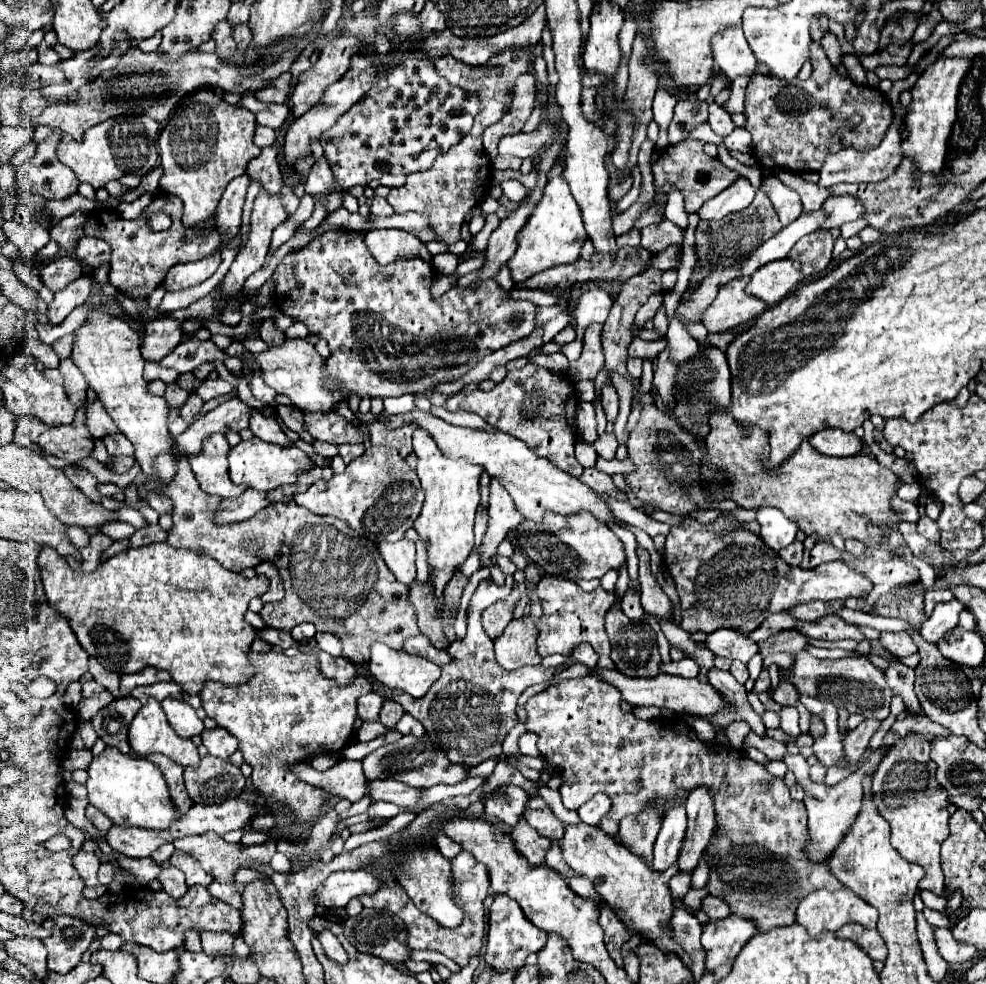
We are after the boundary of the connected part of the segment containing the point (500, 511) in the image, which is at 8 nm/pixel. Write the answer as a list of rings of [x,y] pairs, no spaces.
[[[491,479],[491,495],[489,495],[489,527],[483,535],[481,545],[477,547],[481,569],[493,569],[493,557],[497,553],[499,543],[507,537],[511,529],[515,529],[523,515],[515,509],[515,503],[511,501],[511,495],[503,489],[503,485],[497,479]]]

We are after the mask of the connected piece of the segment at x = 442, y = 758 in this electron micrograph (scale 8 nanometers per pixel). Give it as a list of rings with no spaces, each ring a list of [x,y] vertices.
[[[405,735],[401,737],[397,743],[391,745],[383,745],[377,751],[373,751],[371,755],[367,755],[363,759],[363,773],[367,777],[367,781],[373,779],[395,779],[401,781],[409,787],[415,789],[425,789],[437,783],[447,783],[447,785],[455,785],[467,779],[467,767],[465,765],[455,765],[451,761],[447,761],[447,755],[443,753],[443,749],[439,749],[429,737],[413,737],[413,735]]]

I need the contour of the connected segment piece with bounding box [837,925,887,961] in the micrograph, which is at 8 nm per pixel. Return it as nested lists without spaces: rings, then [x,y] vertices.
[[[845,925],[837,931],[837,935],[839,939],[855,941],[873,961],[885,961],[887,957],[885,943],[881,935],[877,933],[877,929],[863,929],[861,925]]]

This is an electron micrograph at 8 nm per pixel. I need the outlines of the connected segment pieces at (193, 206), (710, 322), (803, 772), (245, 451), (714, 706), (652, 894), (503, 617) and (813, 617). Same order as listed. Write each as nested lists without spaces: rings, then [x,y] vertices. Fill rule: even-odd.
[[[203,87],[189,95],[187,99],[195,101],[195,111],[187,115],[187,111],[175,111],[173,117],[169,117],[165,129],[159,135],[159,147],[161,147],[161,165],[165,169],[159,187],[163,191],[171,191],[185,203],[183,209],[183,225],[197,225],[199,221],[205,221],[215,215],[215,209],[219,205],[219,199],[223,195],[223,189],[229,185],[231,179],[245,173],[251,159],[259,157],[261,149],[253,143],[255,135],[255,113],[247,111],[239,105],[229,105],[223,99],[217,97],[215,89]]]
[[[739,277],[719,289],[715,301],[703,311],[701,317],[709,333],[723,333],[741,323],[749,323],[767,309],[763,301],[745,293],[747,281],[749,277]]]
[[[881,745],[879,749],[871,751],[869,759],[855,771],[851,773],[847,779],[843,779],[837,785],[823,785],[823,783],[813,783],[809,779],[809,765],[801,755],[791,755],[785,753],[783,763],[789,767],[789,771],[793,771],[797,783],[803,787],[805,797],[803,803],[807,807],[809,813],[809,835],[811,835],[811,843],[809,843],[809,859],[811,861],[825,861],[831,855],[831,849],[835,849],[835,845],[839,845],[839,841],[843,839],[843,833],[847,833],[847,829],[851,829],[851,821],[855,821],[859,809],[861,809],[861,799],[863,799],[863,777],[871,777],[875,773],[875,769],[879,767],[881,759],[887,755],[889,745]]]
[[[257,437],[249,439],[249,441],[241,441],[239,445],[235,445],[229,453],[229,475],[231,481],[237,485],[245,485],[245,487],[253,487],[259,491],[271,491],[279,485],[285,483],[295,483],[297,475],[301,471],[305,471],[305,463],[307,469],[311,469],[315,463],[311,461],[311,457],[307,457],[301,449],[297,447],[281,447],[275,443],[265,443]]]
[[[595,667],[591,671],[597,679],[611,683],[613,687],[619,689],[621,699],[629,705],[643,705],[643,707],[659,707],[659,709],[669,709],[669,711],[677,711],[677,713],[691,713],[691,715],[701,715],[701,717],[711,717],[715,715],[723,705],[721,695],[711,687],[705,685],[697,679],[685,679],[685,677],[675,677],[675,675],[667,675],[667,673],[659,673],[655,677],[627,677],[625,673],[619,673],[619,669],[599,669]]]
[[[575,823],[565,825],[565,833],[559,841],[563,851],[563,861],[577,873],[587,877],[597,895],[603,903],[609,903],[619,917],[623,917],[623,923],[631,929],[653,941],[663,951],[673,951],[681,957],[681,961],[691,967],[691,959],[683,949],[659,927],[661,923],[669,921],[673,915],[673,899],[669,893],[669,879],[679,873],[677,865],[669,867],[665,873],[655,873],[649,865],[645,865],[637,855],[633,855],[629,849],[625,849],[621,843],[605,835],[599,827],[587,825],[587,823]]]
[[[516,582],[515,587],[508,597],[493,603],[491,607],[487,607],[487,609],[483,611],[483,627],[485,627],[485,631],[487,631],[487,635],[489,635],[491,639],[497,639],[497,637],[503,635],[503,629],[505,629],[505,627],[509,625],[509,621],[511,621],[513,607],[515,607],[517,601],[525,592],[525,584]]]
[[[813,601],[813,603],[805,603],[805,605],[797,605],[795,609],[789,609],[789,615],[795,617],[797,621],[817,621],[825,615],[827,611],[825,601]]]

